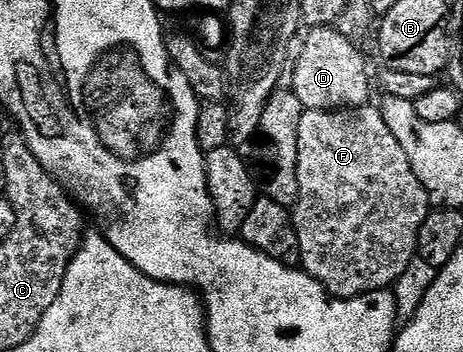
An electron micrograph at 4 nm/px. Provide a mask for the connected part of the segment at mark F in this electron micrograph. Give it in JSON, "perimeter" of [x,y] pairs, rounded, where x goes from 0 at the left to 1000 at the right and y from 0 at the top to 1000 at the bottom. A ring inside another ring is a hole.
{"perimeter":[[[793,293],[773,307],[708,313],[670,313],[654,318],[644,372],[644,517],[648,554],[644,574],[631,585],[635,653],[648,690],[644,739],[652,773],[663,776],[683,804],[704,818],[704,830],[721,849],[782,844],[790,832],[810,832],[823,821],[842,821],[873,781],[881,753],[890,747],[903,716],[903,670],[916,622],[933,599],[933,585],[907,509],[898,509],[898,486],[890,486],[890,463],[881,463],[881,440],[873,440],[873,418],[855,406],[855,384],[838,372],[838,349],[829,349],[823,307]]]}

